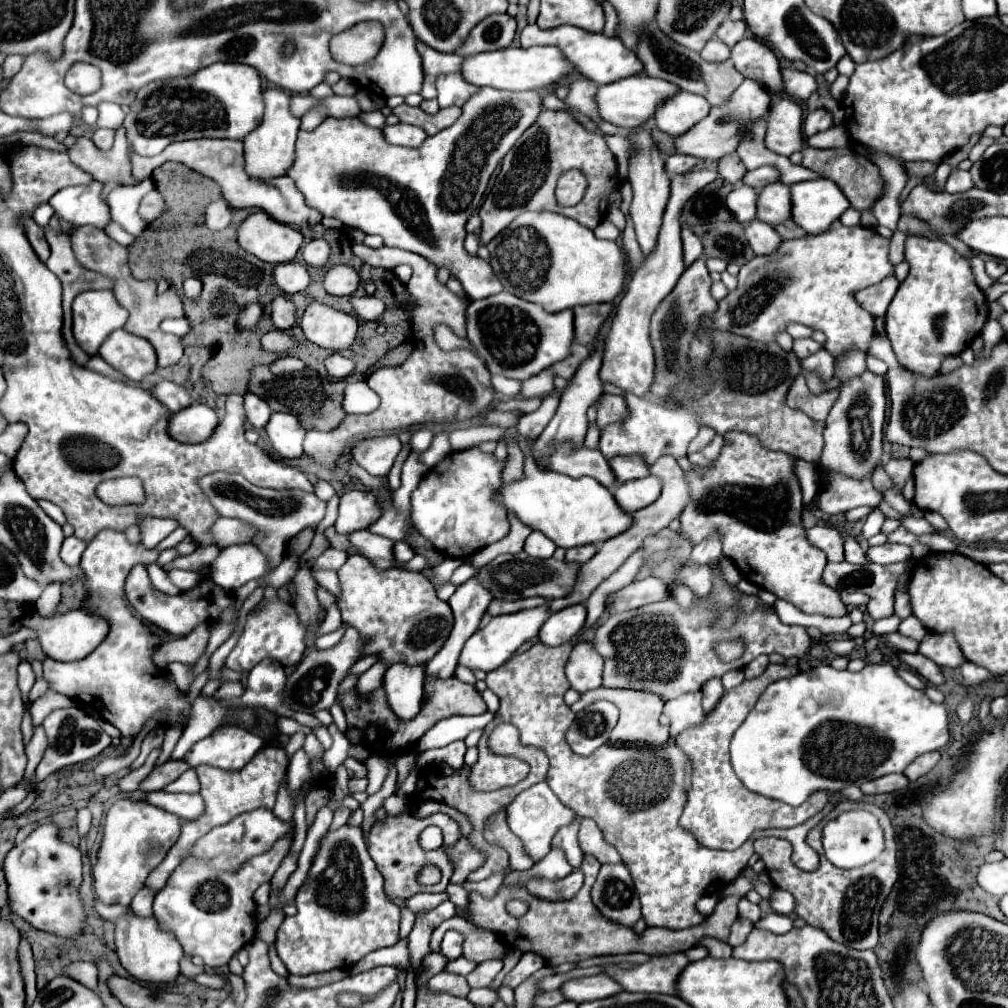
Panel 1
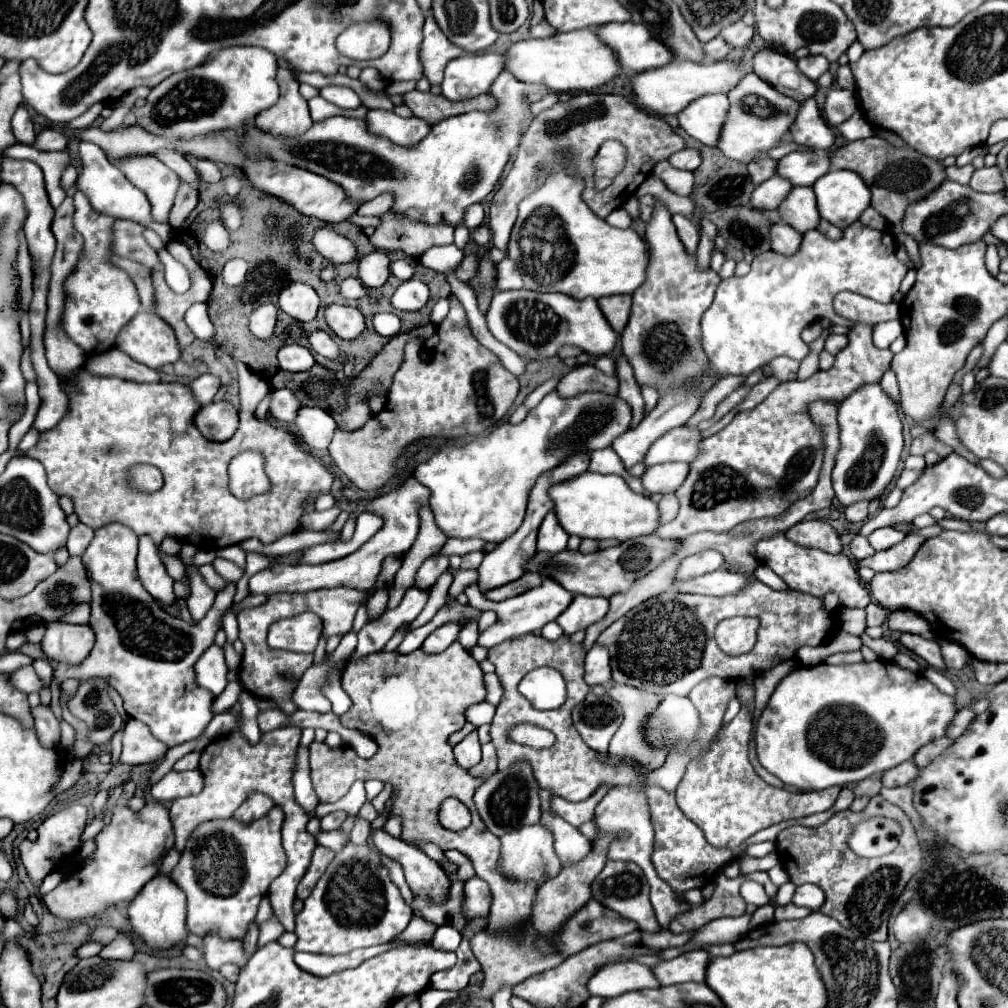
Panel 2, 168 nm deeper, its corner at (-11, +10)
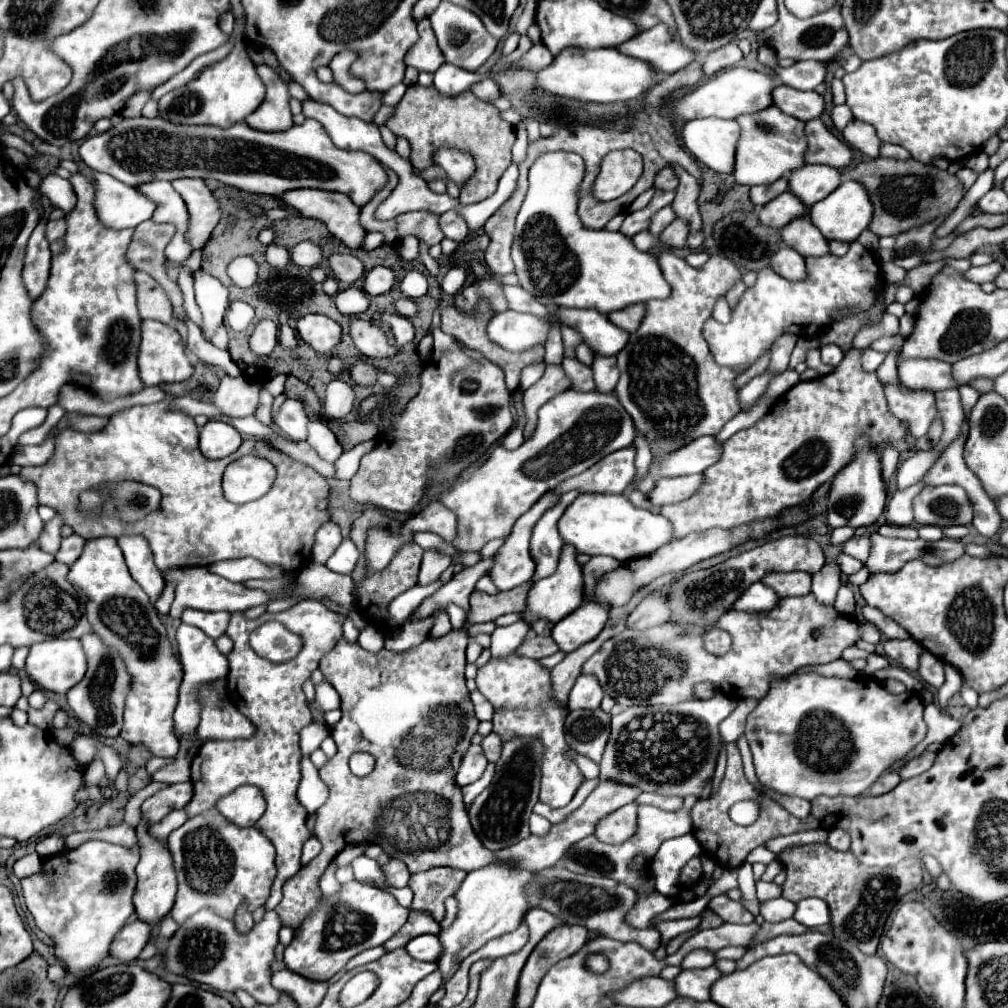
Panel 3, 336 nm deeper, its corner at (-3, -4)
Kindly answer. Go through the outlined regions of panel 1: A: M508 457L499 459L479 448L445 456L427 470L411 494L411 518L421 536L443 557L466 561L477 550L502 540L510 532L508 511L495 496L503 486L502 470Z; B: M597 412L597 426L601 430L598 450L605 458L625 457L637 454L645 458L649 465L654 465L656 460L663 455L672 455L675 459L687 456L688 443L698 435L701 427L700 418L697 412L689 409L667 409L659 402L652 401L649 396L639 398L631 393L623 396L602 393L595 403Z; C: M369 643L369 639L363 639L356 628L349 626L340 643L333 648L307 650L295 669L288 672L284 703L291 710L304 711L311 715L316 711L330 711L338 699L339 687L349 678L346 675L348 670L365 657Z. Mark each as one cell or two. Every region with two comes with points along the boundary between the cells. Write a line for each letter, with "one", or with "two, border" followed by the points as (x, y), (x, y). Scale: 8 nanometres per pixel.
A: one
B: two, border (624, 397), (623, 400), (627, 409), (625, 418), (608, 424), (601, 430)
C: one

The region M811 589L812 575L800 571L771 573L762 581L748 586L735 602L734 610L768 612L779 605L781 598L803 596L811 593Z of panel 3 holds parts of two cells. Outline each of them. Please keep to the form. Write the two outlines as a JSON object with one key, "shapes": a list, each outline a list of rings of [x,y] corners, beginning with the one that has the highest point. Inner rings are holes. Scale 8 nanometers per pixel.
{"shapes":[[[[797,571],[790,573],[771,573],[762,579],[767,586],[776,590],[781,598],[803,596],[811,593],[812,575]]],[[[763,581],[755,582],[744,590],[742,597],[735,602],[734,610],[744,612],[768,612],[776,608],[781,601],[781,596],[776,590],[767,586]]]]}

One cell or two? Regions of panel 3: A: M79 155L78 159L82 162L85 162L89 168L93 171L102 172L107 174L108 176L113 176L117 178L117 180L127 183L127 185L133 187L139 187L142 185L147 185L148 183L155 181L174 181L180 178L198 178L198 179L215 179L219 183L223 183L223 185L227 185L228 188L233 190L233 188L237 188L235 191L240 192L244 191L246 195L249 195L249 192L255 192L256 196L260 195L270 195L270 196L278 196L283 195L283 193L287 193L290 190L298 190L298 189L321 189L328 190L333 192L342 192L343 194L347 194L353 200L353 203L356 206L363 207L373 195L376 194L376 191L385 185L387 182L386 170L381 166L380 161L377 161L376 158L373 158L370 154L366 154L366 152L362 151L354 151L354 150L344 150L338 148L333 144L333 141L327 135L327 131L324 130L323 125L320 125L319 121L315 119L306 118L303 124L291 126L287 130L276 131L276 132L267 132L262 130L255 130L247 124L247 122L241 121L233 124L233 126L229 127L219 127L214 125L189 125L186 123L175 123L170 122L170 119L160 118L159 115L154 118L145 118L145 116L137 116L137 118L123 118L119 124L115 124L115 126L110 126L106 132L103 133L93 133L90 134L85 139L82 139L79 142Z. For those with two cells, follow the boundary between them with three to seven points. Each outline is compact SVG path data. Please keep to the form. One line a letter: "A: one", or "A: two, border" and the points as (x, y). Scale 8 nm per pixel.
A: one

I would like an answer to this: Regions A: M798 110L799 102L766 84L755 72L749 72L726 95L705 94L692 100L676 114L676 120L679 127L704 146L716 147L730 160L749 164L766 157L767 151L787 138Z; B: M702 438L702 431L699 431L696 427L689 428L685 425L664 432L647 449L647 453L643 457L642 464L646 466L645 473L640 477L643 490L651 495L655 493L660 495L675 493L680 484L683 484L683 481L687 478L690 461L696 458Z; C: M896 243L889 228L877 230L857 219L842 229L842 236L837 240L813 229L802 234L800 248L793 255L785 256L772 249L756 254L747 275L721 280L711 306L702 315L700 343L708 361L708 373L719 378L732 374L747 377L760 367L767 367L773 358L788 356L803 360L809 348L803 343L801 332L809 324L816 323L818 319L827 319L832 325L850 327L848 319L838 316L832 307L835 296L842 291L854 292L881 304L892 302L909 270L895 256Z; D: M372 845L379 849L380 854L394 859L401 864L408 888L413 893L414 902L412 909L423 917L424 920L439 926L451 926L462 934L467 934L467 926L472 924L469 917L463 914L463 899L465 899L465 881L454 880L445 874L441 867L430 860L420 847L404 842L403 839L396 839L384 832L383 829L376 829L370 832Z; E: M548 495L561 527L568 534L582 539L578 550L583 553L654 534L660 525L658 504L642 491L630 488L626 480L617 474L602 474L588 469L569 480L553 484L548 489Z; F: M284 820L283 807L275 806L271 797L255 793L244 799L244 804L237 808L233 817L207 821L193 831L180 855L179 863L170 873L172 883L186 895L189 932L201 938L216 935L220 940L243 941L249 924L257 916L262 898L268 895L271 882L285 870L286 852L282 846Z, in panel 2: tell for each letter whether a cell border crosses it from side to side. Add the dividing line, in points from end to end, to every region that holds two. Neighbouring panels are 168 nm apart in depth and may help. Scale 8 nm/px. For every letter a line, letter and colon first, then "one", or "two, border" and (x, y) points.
A: two, border (726, 94), (729, 105), (719, 128), (716, 146)
B: two, border (689, 463), (669, 461), (656, 463), (646, 468)
C: one
D: two, border (452, 879), (449, 893), (441, 903), (429, 901), (419, 895), (414, 897)
E: two, border (582, 539), (587, 537), (595, 539), (613, 538), (619, 542)
F: two, border (275, 806), (265, 815), (248, 823), (240, 822), (232, 817)

